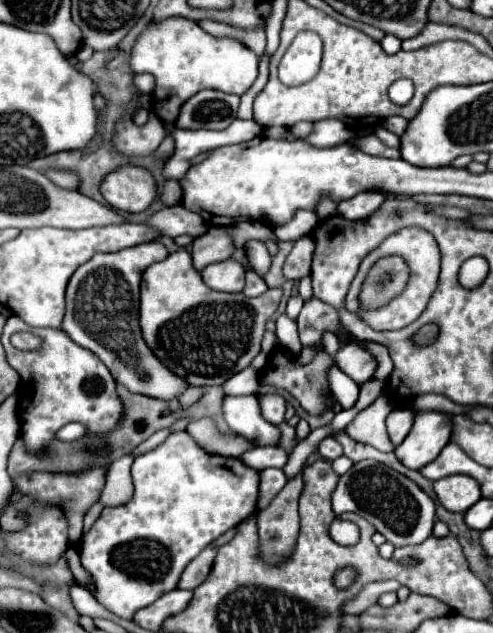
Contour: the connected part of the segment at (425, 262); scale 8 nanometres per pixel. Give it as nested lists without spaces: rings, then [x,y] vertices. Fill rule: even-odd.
[[[415,226],[403,228],[403,230],[399,230],[399,232],[391,236],[387,236],[375,250],[371,250],[371,252],[363,258],[363,262],[361,262],[361,266],[359,266],[359,272],[357,272],[357,276],[353,278],[353,282],[351,282],[349,292],[347,292],[345,298],[346,308],[349,309],[349,312],[359,312],[359,314],[365,318],[365,322],[367,322],[369,326],[373,326],[375,330],[399,330],[399,328],[405,328],[407,324],[415,322],[415,320],[419,318],[419,314],[425,310],[425,306],[427,306],[431,294],[435,292],[437,278],[439,278],[439,248],[437,248],[437,242],[435,242],[435,244],[433,244],[433,242],[435,242],[435,238],[433,238],[427,230],[415,228]],[[387,254],[399,254],[399,256],[403,256],[403,258],[409,262],[409,266],[411,266],[409,286],[405,288],[405,292],[403,292],[401,296],[397,296],[395,300],[391,300],[387,306],[383,306],[383,308],[379,308],[379,310],[367,310],[367,312],[365,312],[365,310],[361,310],[359,304],[357,304],[357,292],[359,292],[361,282],[363,282],[363,278],[365,278],[365,272],[371,268],[371,264],[375,264],[375,260],[379,260],[379,258],[383,258],[383,256],[387,256]]]

